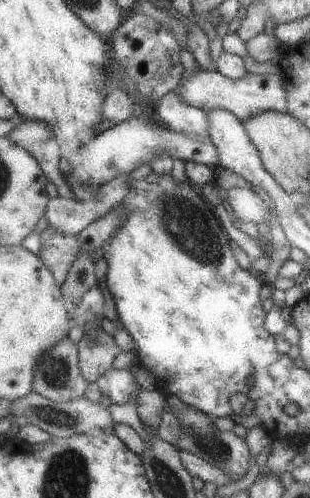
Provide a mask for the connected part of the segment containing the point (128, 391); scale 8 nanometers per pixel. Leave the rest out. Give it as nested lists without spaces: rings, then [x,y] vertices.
[[[108,368],[94,382],[98,386],[100,393],[104,397],[108,397],[111,404],[116,405],[126,403],[130,398],[135,400],[135,395],[139,389],[130,371],[125,369],[112,370]]]

